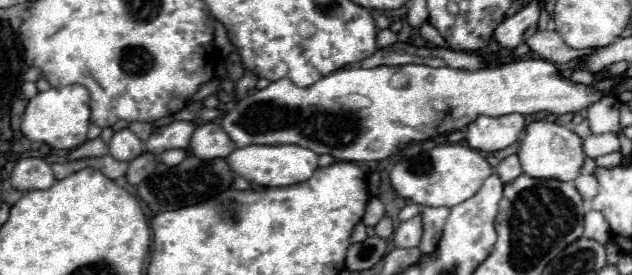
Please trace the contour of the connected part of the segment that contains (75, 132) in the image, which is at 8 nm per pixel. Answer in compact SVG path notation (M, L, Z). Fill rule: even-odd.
M80 84L64 86L64 88L50 88L46 92L36 94L22 116L22 134L28 140L44 142L56 150L72 150L86 142L86 132L90 124L90 102L88 90Z

